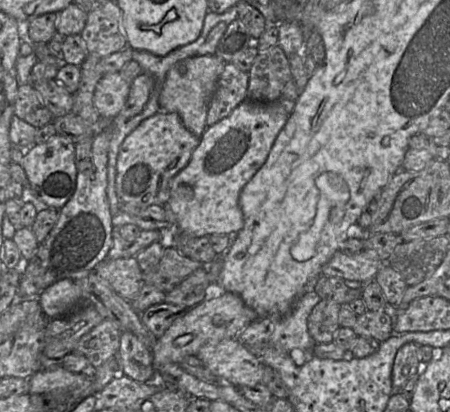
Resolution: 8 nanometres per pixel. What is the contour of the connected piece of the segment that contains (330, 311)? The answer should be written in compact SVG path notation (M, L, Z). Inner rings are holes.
M322 299L312 310L308 319L308 330L317 344L331 343L340 328L339 312L341 305Z

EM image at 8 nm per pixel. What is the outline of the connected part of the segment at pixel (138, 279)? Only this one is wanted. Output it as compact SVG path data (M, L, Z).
M123 257L101 261L94 271L105 279L123 298L132 301L139 293L143 281L143 272L135 257Z

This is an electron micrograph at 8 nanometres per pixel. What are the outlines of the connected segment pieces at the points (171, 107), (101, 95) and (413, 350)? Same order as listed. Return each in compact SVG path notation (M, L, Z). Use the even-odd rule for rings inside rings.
M214 55L188 57L174 64L167 72L159 96L159 112L177 113L184 126L196 137L202 137L207 128L206 119L212 96L225 68L225 62Z
M119 72L104 74L94 91L94 106L101 119L114 119L125 106L130 83Z
M410 342L401 347L396 354L392 369L394 390L401 391L411 377L420 374L422 368L420 346Z

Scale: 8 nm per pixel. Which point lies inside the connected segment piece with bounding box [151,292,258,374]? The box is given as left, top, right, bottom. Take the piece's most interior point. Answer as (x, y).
(210, 321)

